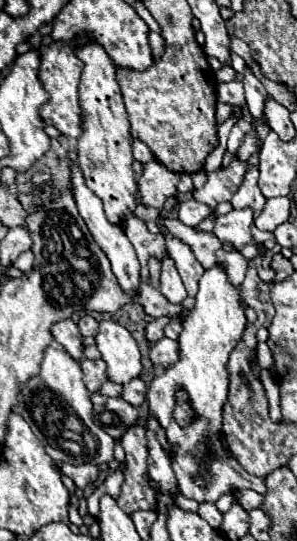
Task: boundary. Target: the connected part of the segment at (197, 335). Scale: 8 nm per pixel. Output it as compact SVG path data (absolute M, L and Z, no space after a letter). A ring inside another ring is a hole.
M213 267L207 269L199 281L199 293L195 297L195 307L191 309L191 313L187 315L187 319L183 321L183 331L179 335L179 361L173 363L171 367L167 367L163 373L159 373L149 389L147 389L147 403L149 403L149 415L155 417L159 421L159 425L165 429L165 437L169 443L169 461L173 467L173 473L177 477L177 491L187 497L193 499L197 503L209 501L215 503L219 501L219 497L223 497L225 493L233 493L233 491L241 491L241 489L253 489L257 493L265 493L265 483L261 477L253 477L249 475L239 461L229 453L227 441L223 437L223 405L227 403L227 389L229 389L229 373L227 373L227 361L231 351L235 349L237 341L241 339L241 333L245 329L245 313L243 313L243 305L241 305L241 297L237 293L237 289L229 283L227 275L223 273L221 267ZM177 391L185 391L187 393L187 401L195 413L195 419L187 425L181 427L175 419L173 419L173 411L177 407Z

